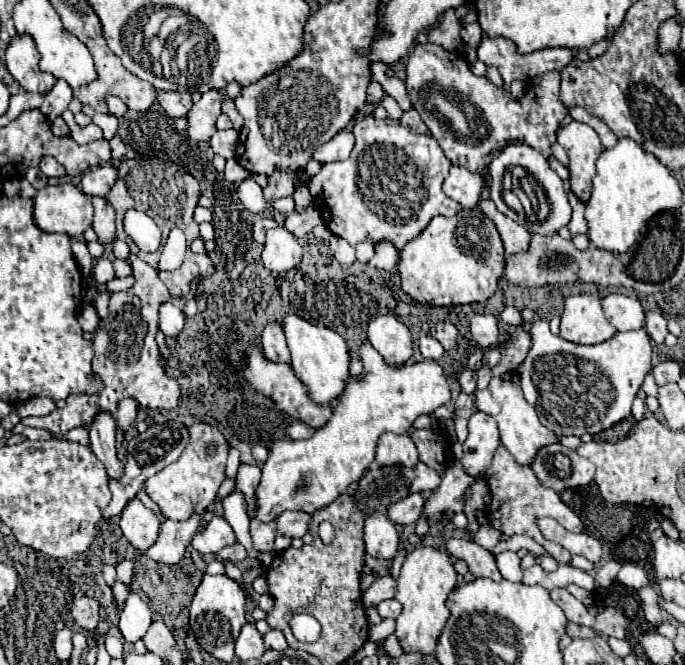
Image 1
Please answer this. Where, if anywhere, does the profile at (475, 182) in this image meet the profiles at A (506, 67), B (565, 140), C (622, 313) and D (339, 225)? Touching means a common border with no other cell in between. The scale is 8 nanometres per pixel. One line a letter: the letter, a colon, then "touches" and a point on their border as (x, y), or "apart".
A: apart
B: apart
C: apart
D: touches (445, 193)

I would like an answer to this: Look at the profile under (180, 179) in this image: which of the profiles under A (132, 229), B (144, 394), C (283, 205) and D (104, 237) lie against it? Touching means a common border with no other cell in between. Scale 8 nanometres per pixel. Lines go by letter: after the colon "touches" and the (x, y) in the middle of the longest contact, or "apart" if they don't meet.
A: touches (131, 237)
B: touches (143, 260)
C: apart
D: touches (115, 215)

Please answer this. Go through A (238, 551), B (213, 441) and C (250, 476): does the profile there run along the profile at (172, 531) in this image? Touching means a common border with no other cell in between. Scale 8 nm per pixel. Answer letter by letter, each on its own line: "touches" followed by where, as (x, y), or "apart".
A: apart
B: touches (182, 520)
C: apart

